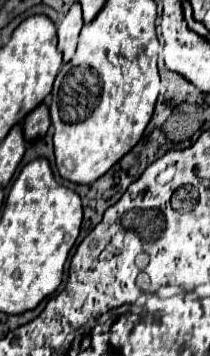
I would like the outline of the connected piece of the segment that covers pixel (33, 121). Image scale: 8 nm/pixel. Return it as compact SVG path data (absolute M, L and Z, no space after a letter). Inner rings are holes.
M44 103L38 105L34 111L30 111L22 123L26 141L34 141L36 137L46 135L48 127L50 127L50 113L48 113L48 107Z

